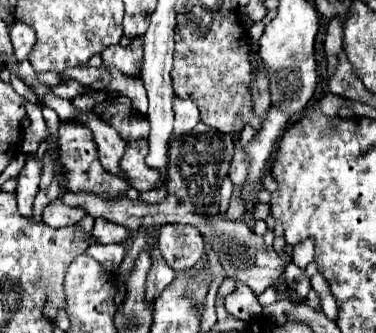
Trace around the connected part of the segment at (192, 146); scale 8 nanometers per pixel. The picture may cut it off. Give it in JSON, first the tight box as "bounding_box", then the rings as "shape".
{"bounding_box":[62,122,292,296],"shape":[[[200,122],[192,132],[176,138],[170,144],[170,164],[168,164],[168,196],[164,202],[158,204],[142,204],[138,200],[128,198],[100,198],[98,194],[88,192],[64,192],[62,200],[68,206],[84,208],[88,216],[92,218],[106,218],[110,222],[116,222],[130,232],[136,232],[140,226],[164,226],[164,224],[190,224],[200,230],[202,238],[214,246],[214,252],[218,254],[218,260],[222,268],[228,272],[228,276],[234,276],[256,296],[260,296],[266,288],[272,286],[272,282],[284,274],[286,266],[292,262],[292,256],[288,252],[276,252],[272,246],[264,246],[262,236],[256,236],[244,220],[236,220],[236,228],[232,228],[232,220],[228,220],[220,212],[220,186],[224,176],[228,174],[230,162],[234,156],[234,144],[232,136],[220,134],[218,130],[212,130],[210,126],[204,126]]]}

